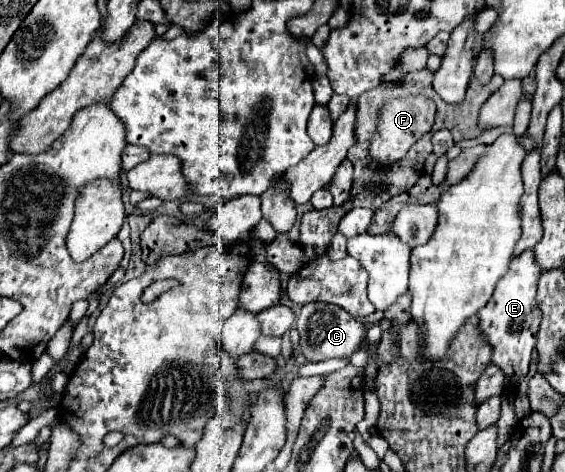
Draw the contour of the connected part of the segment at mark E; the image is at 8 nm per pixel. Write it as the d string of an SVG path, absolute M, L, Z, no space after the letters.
M533 251L515 257L509 271L499 279L491 301L477 313L483 341L491 345L491 363L505 373L505 395L515 397L517 387L529 373L531 355L535 351L535 335L539 331L539 307L535 303L539 267L535 267Z

